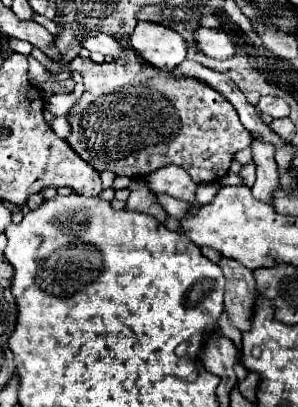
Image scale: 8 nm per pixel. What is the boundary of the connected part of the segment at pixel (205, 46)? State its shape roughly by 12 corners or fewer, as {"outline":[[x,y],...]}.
{"outline":[[199,28],[199,52],[227,60],[235,52],[231,36],[221,28]]}

